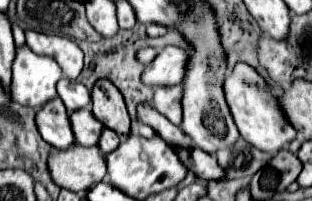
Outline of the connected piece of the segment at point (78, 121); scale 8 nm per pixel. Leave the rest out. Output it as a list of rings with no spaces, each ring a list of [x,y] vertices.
[[[79,109],[77,113],[69,115],[71,127],[75,133],[75,141],[83,147],[93,147],[99,143],[99,137],[103,133],[103,125],[93,117],[91,109]]]

